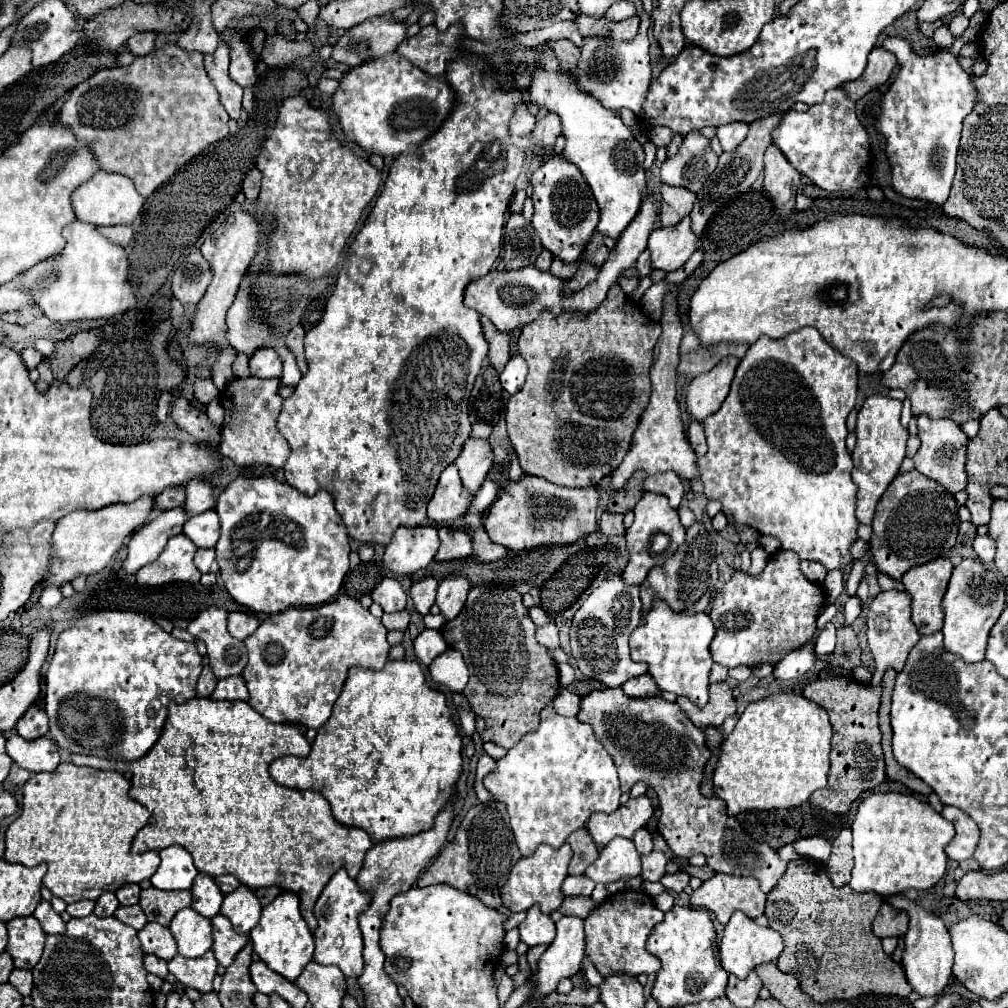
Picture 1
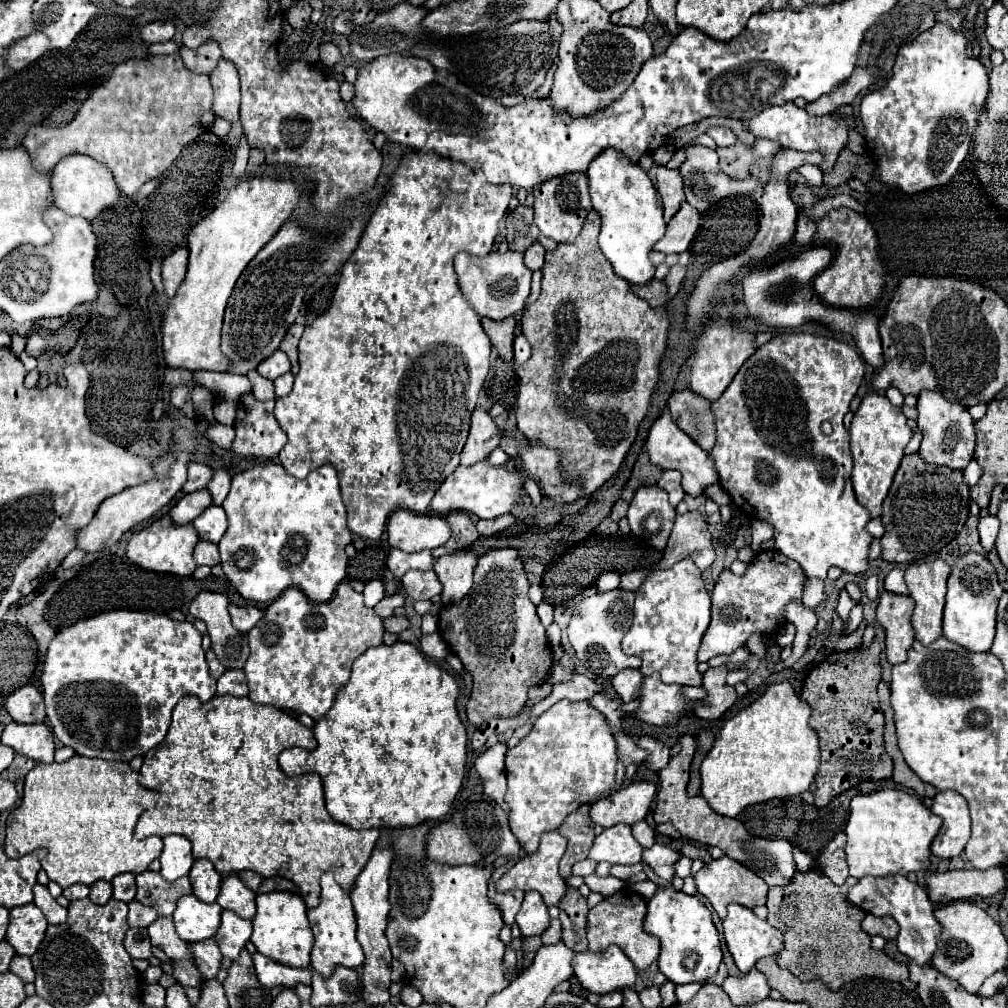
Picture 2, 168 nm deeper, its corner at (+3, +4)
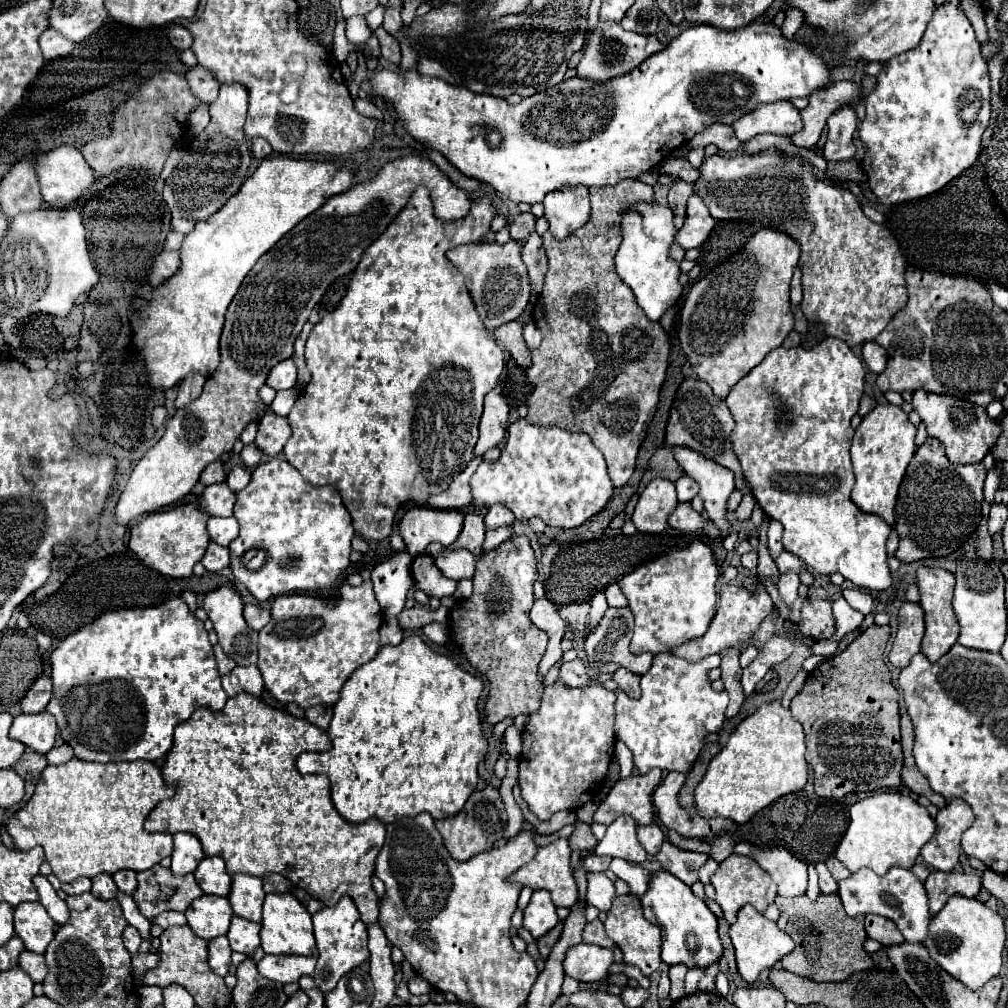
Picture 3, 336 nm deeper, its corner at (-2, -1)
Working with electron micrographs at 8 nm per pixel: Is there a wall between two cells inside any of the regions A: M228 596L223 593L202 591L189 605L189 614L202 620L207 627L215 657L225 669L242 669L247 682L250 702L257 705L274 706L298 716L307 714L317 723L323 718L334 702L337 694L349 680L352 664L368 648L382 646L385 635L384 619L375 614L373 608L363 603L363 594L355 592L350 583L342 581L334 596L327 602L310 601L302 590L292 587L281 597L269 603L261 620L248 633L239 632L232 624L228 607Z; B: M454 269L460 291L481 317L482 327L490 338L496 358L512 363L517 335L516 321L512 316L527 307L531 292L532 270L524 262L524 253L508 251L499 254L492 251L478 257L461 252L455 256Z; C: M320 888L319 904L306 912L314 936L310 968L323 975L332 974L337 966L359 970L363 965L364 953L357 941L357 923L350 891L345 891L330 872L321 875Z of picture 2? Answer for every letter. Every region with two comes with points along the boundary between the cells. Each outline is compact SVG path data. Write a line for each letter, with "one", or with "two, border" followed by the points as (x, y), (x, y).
A: two, border (246, 633), (249, 653), (242, 669)
B: two, border (481, 317), (485, 316), (496, 320), (511, 317)
C: one

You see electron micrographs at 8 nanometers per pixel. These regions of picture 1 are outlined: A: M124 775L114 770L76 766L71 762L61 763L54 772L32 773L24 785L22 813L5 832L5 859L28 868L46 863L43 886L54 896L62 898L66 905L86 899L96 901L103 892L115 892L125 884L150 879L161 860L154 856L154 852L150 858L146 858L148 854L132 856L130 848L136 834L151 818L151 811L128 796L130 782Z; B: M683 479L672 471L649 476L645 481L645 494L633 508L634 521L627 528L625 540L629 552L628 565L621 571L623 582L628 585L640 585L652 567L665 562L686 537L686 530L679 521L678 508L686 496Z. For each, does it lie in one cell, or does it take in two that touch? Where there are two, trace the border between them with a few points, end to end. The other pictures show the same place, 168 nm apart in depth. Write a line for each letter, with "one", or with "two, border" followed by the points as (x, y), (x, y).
A: one
B: two, border (645, 491), (662, 493), (668, 498), (669, 505), (677, 510)

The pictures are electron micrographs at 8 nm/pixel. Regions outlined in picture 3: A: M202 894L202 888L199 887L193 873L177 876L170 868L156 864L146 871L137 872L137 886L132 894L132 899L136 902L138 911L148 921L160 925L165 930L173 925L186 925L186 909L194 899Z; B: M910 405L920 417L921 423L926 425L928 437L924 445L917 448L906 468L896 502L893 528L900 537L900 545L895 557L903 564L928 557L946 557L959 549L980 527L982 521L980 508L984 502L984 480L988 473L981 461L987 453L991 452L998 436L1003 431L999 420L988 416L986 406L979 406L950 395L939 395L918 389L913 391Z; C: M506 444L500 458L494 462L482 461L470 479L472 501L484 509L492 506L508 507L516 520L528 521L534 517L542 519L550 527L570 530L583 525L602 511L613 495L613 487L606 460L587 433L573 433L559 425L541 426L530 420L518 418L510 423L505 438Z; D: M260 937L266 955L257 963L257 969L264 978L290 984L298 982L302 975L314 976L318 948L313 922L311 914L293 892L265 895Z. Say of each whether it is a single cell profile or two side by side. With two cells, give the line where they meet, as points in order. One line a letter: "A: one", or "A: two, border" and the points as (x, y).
A: two, border (184, 912), (166, 910), (158, 914), (152, 921)
B: two, border (928, 436), (934, 436), (942, 444), (946, 457), (955, 464), (980, 462)
C: one
D: two, border (266, 954), (296, 954), (314, 956), (316, 958)

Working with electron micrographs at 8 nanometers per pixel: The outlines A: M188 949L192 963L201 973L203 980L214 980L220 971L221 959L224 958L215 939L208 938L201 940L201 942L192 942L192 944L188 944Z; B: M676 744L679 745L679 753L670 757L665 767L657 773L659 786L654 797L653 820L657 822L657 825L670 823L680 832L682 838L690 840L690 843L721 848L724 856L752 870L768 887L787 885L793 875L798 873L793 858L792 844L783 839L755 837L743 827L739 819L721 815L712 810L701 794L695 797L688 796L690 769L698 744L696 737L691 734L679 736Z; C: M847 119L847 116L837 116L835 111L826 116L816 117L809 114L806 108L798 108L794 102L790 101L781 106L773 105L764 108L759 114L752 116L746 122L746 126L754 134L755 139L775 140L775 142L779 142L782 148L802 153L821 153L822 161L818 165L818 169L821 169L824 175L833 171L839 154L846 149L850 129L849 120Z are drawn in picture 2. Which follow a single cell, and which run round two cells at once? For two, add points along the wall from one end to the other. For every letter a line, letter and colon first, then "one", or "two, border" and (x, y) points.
A: one
B: one
C: one

